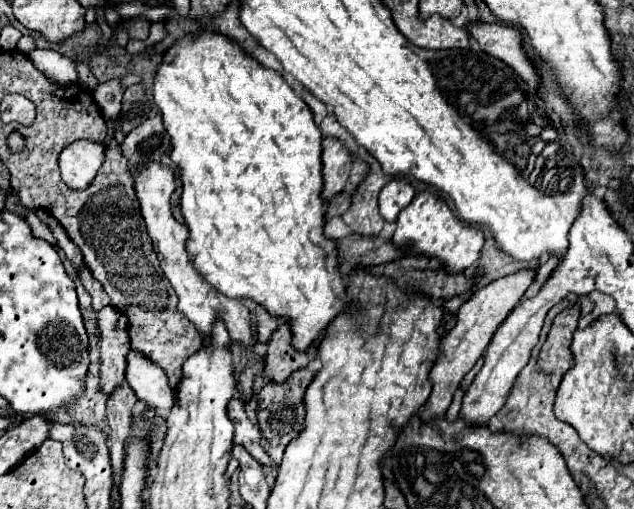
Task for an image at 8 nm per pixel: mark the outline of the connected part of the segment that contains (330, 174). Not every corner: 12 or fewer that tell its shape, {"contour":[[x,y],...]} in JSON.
{"contour":[[336,138],[322,142],[322,200],[344,190],[350,154]]}

